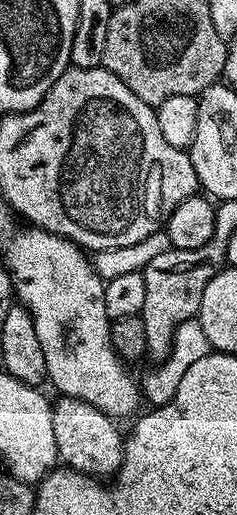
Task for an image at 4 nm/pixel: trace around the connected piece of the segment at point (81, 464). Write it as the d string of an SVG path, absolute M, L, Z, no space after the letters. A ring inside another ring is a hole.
M61 396L57 400L53 404L52 425L58 459L68 469L99 480L106 479L105 476L116 475L125 456L125 438L123 434L121 436L116 426L118 423L97 407L81 399Z

